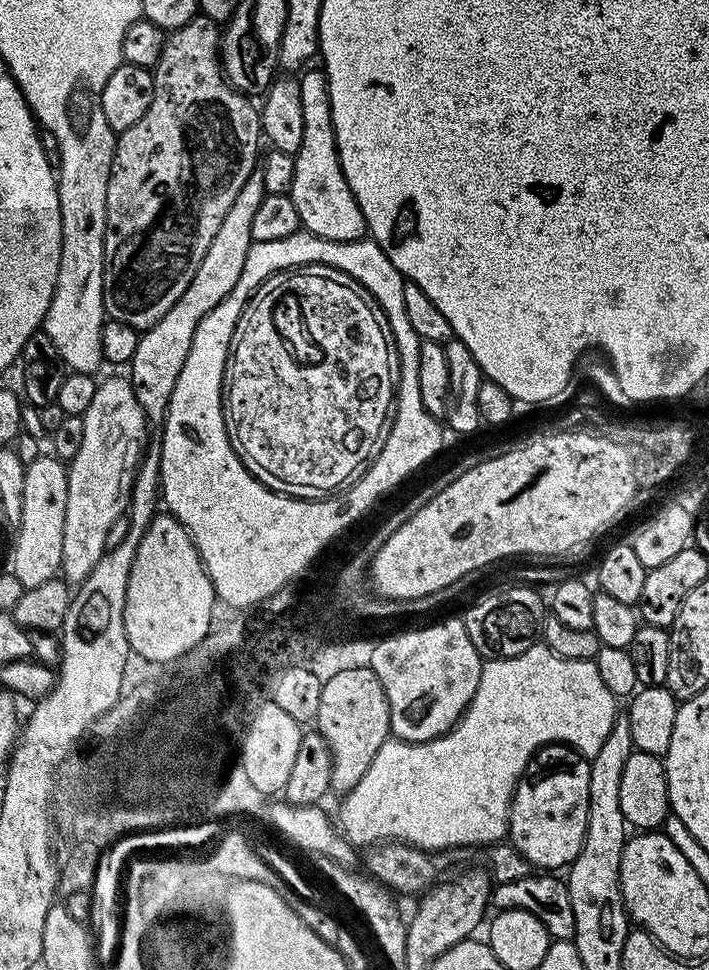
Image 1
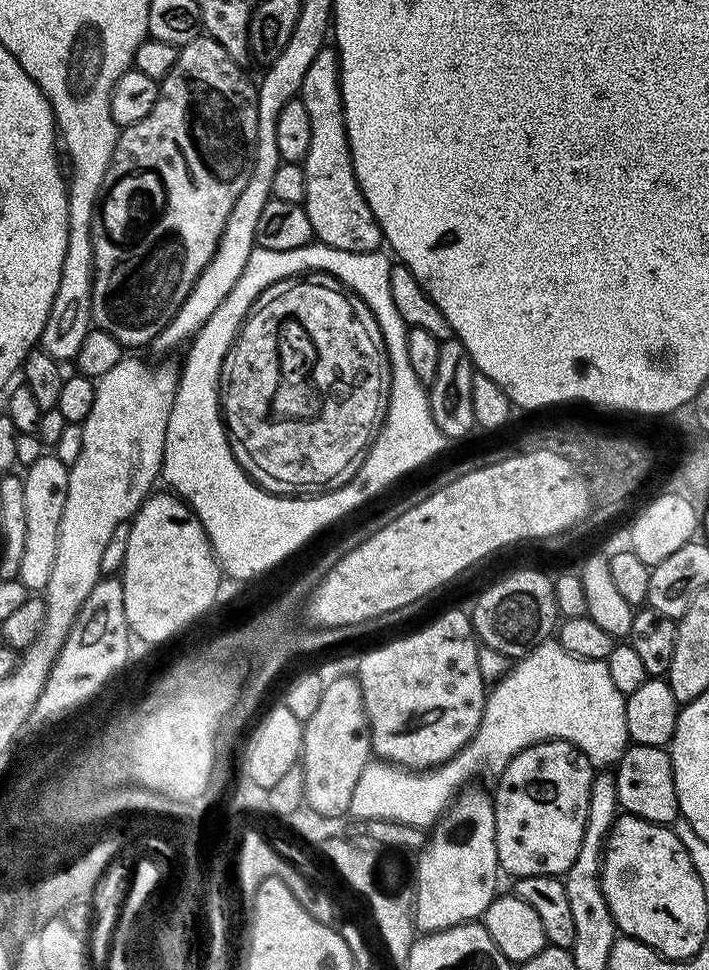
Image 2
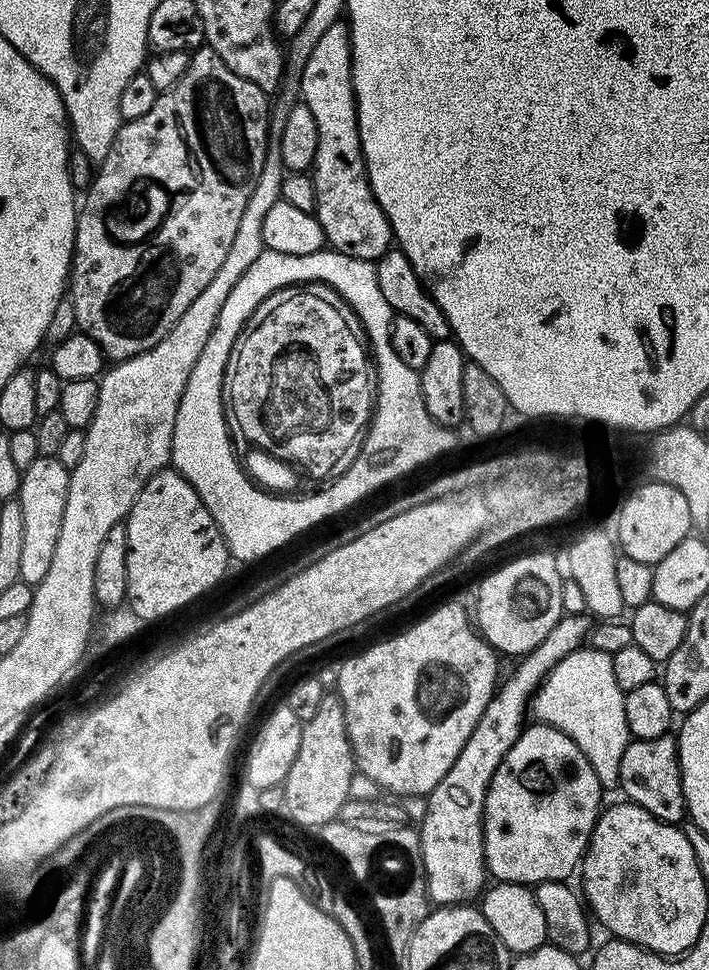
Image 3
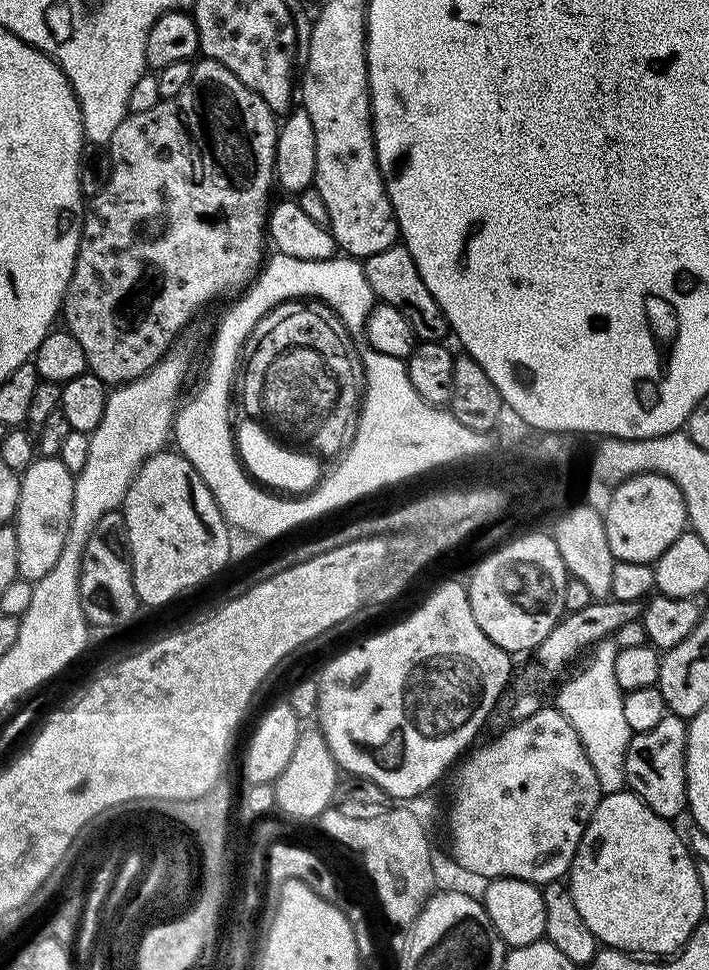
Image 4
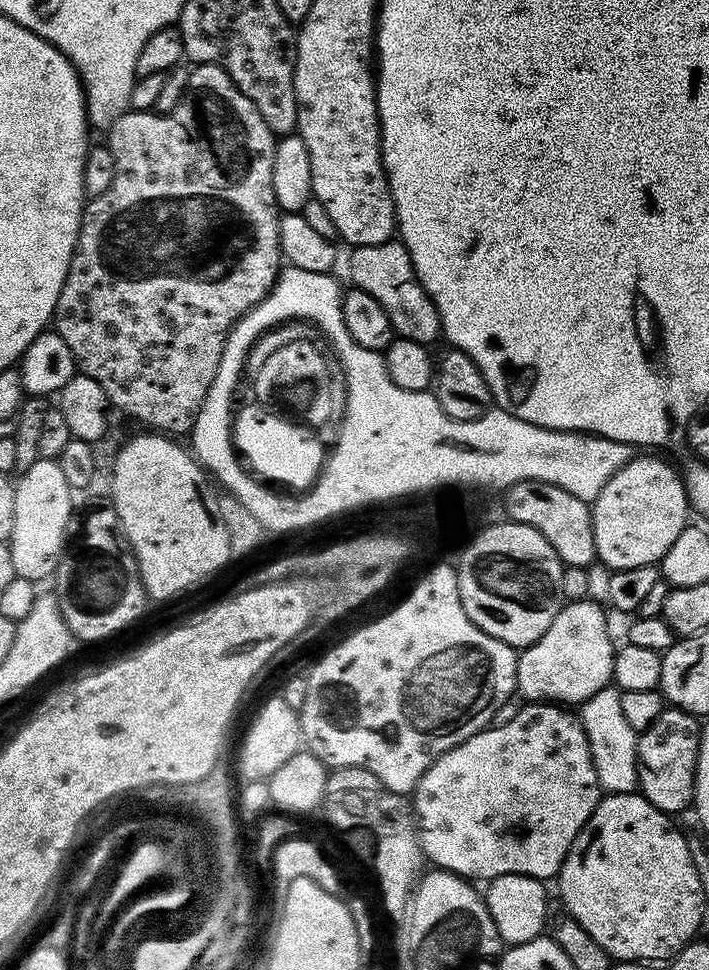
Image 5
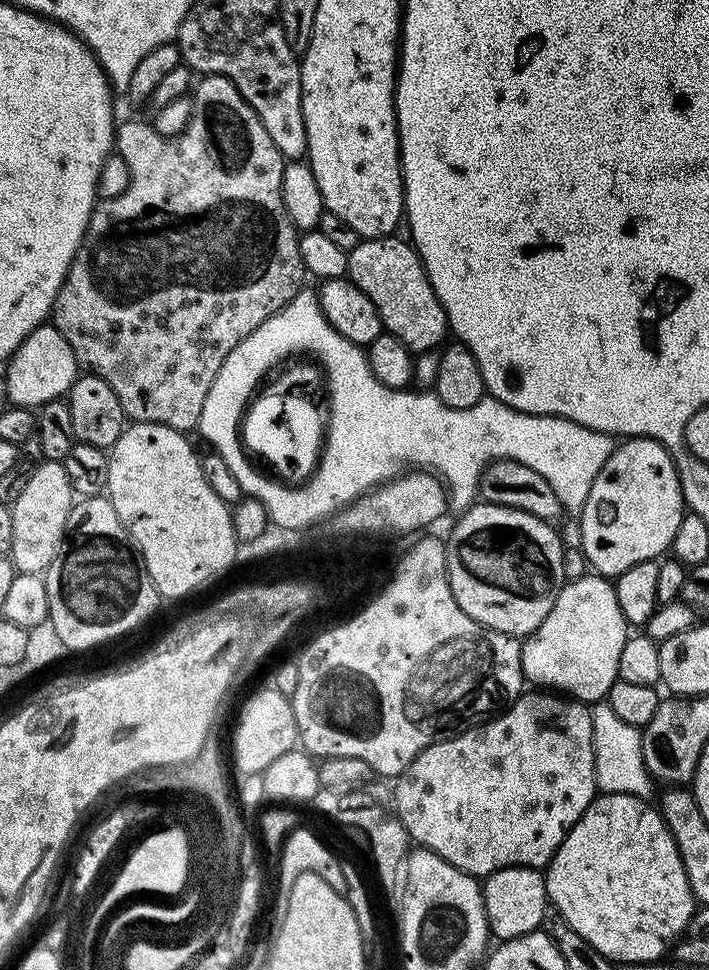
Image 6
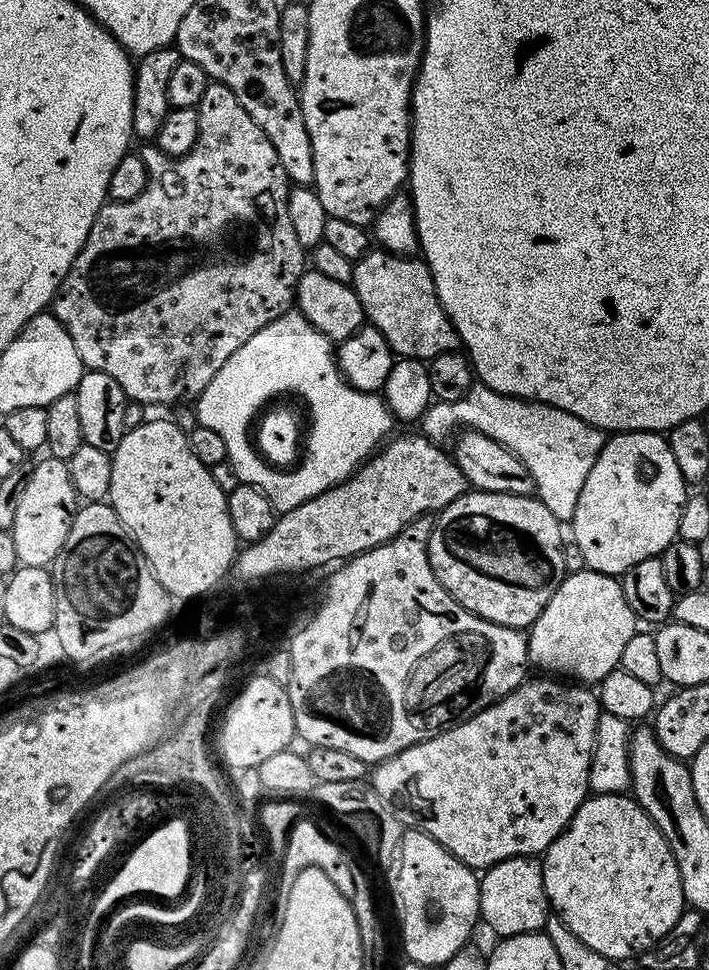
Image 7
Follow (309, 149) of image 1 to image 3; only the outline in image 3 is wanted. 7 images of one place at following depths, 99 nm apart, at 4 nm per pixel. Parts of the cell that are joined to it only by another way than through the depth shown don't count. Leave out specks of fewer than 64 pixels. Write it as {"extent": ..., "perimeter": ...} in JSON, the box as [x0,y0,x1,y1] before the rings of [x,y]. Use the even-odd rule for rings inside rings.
{"extent":[300,22,393,262],"perimeter":[[[339,22],[330,26],[322,38],[315,43],[310,60],[302,74],[300,95],[302,102],[310,106],[314,122],[318,125],[318,150],[310,169],[316,191],[316,221],[322,226],[325,241],[335,251],[350,258],[362,258],[373,262],[385,256],[393,243],[392,227],[372,193],[368,175],[364,169],[364,155],[360,145],[360,131],[356,117],[356,95],[352,89],[352,33],[347,23]]]}

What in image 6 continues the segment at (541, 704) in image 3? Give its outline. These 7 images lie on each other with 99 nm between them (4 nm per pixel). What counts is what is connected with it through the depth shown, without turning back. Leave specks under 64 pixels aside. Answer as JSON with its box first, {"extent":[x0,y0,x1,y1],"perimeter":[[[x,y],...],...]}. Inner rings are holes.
{"extent":[592,702,654,798],"perimeter":[[[600,702],[592,708],[592,741],[596,755],[596,787],[601,793],[630,794],[641,798],[649,795],[648,787],[653,787],[654,781],[642,758],[641,729],[630,726],[630,722],[622,722],[608,703]]]}

